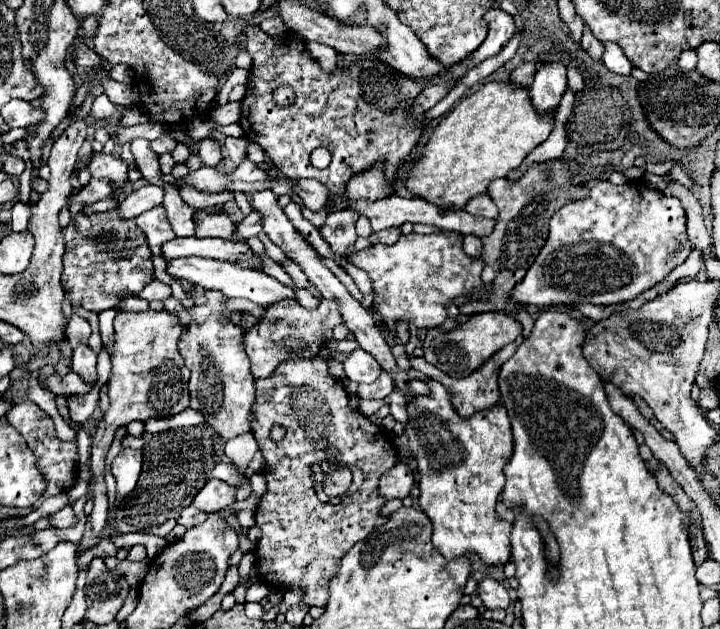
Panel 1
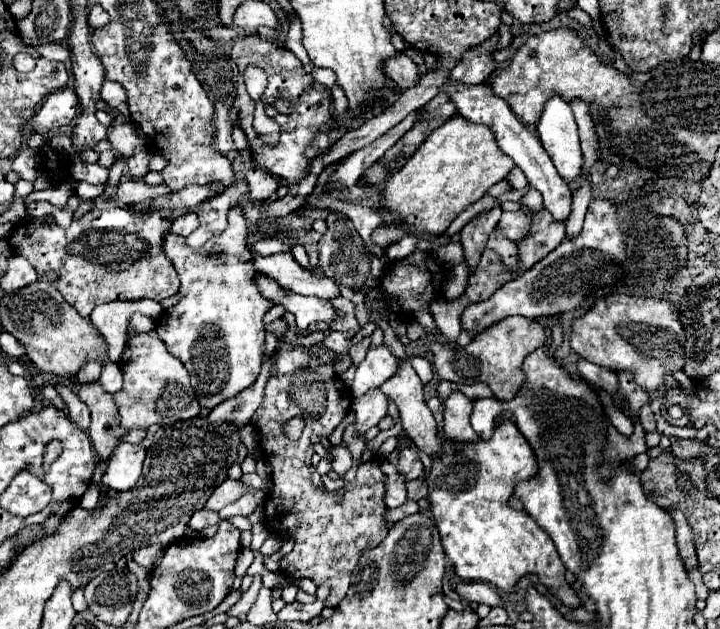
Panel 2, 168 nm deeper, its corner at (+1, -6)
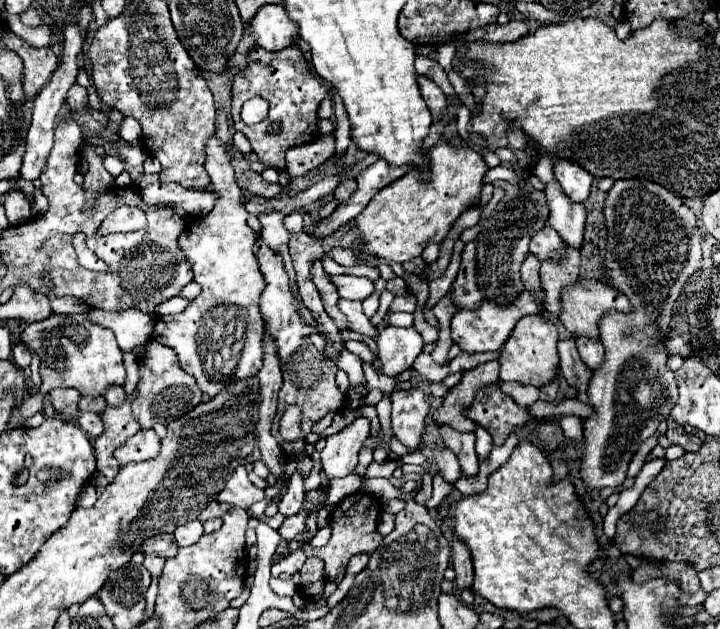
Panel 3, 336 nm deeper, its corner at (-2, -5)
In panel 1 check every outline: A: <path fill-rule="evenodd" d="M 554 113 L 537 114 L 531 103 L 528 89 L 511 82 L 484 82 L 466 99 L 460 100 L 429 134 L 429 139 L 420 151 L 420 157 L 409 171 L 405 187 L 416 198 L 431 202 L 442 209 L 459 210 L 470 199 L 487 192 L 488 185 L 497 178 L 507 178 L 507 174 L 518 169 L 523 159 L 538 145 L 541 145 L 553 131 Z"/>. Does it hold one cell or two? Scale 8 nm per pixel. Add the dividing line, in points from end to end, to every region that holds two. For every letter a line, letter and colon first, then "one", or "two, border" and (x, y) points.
A: one

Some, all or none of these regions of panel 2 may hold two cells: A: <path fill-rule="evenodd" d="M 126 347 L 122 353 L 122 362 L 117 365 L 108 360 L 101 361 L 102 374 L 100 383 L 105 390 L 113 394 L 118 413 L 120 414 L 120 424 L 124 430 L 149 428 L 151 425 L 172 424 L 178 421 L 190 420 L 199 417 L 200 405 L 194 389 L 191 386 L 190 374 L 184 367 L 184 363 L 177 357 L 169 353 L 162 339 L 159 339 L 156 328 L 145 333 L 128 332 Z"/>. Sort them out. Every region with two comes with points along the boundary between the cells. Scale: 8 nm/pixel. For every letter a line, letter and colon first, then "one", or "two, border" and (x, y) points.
A: two, border (119, 365), (122, 373), (122, 386), (113, 394)

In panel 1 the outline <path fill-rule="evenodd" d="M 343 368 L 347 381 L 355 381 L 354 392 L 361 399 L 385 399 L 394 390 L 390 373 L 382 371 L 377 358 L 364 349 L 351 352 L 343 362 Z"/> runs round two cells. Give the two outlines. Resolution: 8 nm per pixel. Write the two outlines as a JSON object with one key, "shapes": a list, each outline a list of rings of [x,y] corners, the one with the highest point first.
{"shapes":[[[[361,348],[351,352],[351,356],[343,362],[343,368],[347,381],[355,381],[355,386],[373,383],[382,373],[377,358]]],[[[382,371],[378,379],[370,384],[360,384],[355,387],[354,392],[361,399],[385,399],[394,390],[393,381],[390,373]]]]}

